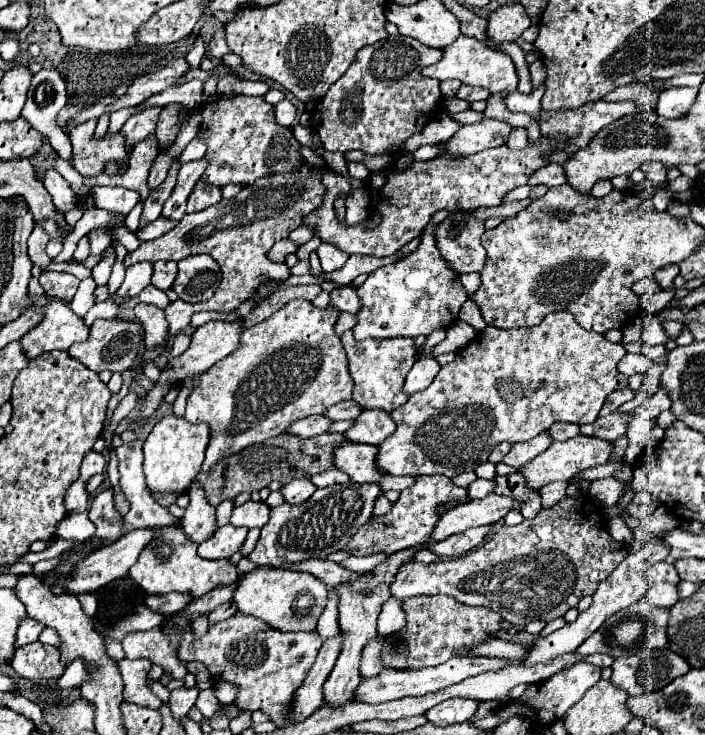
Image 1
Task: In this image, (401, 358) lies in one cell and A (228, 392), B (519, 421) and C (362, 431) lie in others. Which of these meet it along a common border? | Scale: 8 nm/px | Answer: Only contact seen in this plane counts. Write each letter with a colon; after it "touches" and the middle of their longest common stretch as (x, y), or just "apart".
A: touches (347, 366)
B: touches (400, 406)
C: touches (378, 409)

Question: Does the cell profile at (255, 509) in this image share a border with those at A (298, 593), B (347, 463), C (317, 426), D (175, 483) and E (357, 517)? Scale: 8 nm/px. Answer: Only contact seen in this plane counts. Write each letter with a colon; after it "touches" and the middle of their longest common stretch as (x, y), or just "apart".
A: apart
B: apart
C: apart
D: apart
E: touches (267, 519)

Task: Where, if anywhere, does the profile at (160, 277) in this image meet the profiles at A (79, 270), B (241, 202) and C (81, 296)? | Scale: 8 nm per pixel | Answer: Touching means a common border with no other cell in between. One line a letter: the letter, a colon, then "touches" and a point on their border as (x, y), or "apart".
A: apart
B: touches (164, 260)
C: apart

